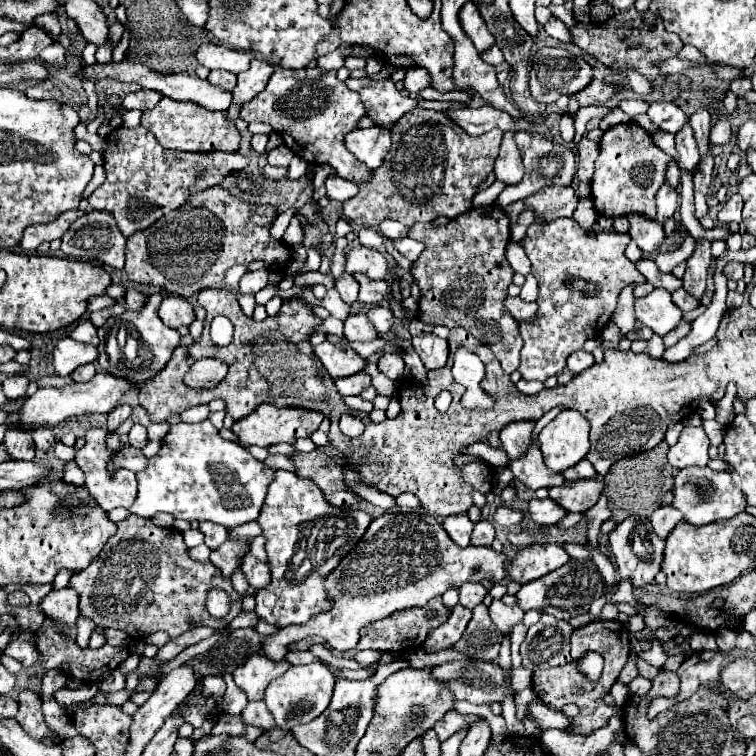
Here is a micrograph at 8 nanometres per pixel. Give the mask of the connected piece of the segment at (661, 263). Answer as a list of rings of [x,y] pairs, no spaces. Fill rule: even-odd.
[[[687,237],[687,239],[681,243],[679,249],[675,249],[675,251],[661,251],[661,253],[655,257],[655,263],[657,263],[657,267],[659,267],[661,271],[671,273],[671,269],[673,269],[675,265],[679,265],[679,263],[683,263],[683,261],[687,261],[687,259],[691,257],[693,249],[695,249],[695,239],[693,239],[693,237]]]

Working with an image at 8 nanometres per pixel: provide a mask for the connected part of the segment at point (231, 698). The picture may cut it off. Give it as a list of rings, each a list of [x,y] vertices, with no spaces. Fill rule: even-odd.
[[[224,673],[222,677],[227,685],[227,689],[223,696],[224,710],[226,713],[239,715],[248,704],[247,696],[237,687],[231,673]]]

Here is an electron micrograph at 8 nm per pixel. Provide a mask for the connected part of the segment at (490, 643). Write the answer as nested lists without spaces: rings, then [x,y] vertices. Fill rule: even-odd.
[[[477,605],[473,609],[473,619],[467,625],[463,637],[453,647],[457,651],[465,651],[473,657],[473,661],[495,661],[501,645],[501,631],[489,617],[489,609],[485,605]]]

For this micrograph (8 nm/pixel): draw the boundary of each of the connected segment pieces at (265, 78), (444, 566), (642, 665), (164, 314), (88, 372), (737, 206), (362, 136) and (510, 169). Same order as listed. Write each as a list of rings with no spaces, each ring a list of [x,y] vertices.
[[[253,59],[251,67],[237,75],[237,87],[233,89],[233,103],[227,110],[227,118],[233,122],[239,116],[241,105],[245,101],[251,101],[257,93],[265,89],[269,83],[269,77],[273,73],[273,65],[261,59]]]
[[[385,513],[377,517],[357,549],[341,561],[341,565],[325,579],[327,595],[333,597],[333,609],[319,613],[303,625],[281,627],[275,635],[265,637],[263,655],[281,661],[289,653],[289,645],[305,637],[321,637],[331,649],[349,651],[359,641],[359,629],[371,621],[389,617],[395,611],[425,607],[431,597],[443,595],[447,589],[459,589],[467,581],[501,581],[507,577],[509,557],[491,547],[459,547],[449,541],[443,525],[429,513]]]
[[[637,657],[635,665],[637,665],[637,671],[639,671],[639,675],[641,675],[641,677],[647,677],[647,679],[653,679],[653,677],[655,677],[655,675],[659,673],[659,669],[657,669],[657,667],[649,665],[649,663],[647,663],[647,661],[643,661],[641,657]]]
[[[165,297],[157,309],[157,315],[161,317],[161,321],[167,327],[181,327],[181,325],[191,325],[195,321],[195,313],[193,307],[187,299],[179,299],[179,297]]]
[[[89,363],[89,365],[77,367],[77,369],[71,373],[71,377],[73,377],[73,381],[91,381],[95,373],[97,373],[95,363]]]
[[[735,193],[731,195],[731,199],[723,205],[723,209],[717,213],[717,220],[721,225],[727,225],[731,221],[737,221],[741,223],[741,207],[743,207],[743,201],[741,201],[741,195]]]
[[[383,127],[357,129],[345,137],[347,149],[369,169],[377,169],[391,147],[391,131]]]
[[[513,131],[503,133],[501,149],[499,149],[499,155],[495,159],[495,179],[503,181],[507,185],[517,185],[523,179],[521,151],[517,149],[513,135],[515,135]]]

